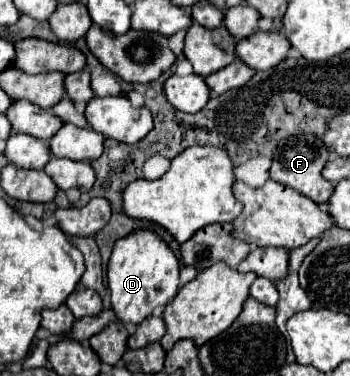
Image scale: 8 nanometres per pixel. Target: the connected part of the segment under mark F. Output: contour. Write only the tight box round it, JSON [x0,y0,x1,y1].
[270,136,334,204]

